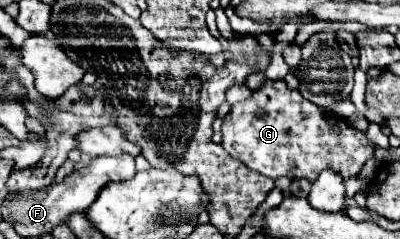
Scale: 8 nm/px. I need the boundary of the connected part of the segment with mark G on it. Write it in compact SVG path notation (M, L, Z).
M267 80L245 102L233 104L223 118L223 148L247 168L269 178L309 178L311 182L323 168L333 168L343 178L357 176L373 156L375 144L335 112L315 106L297 90L289 90L285 80Z

